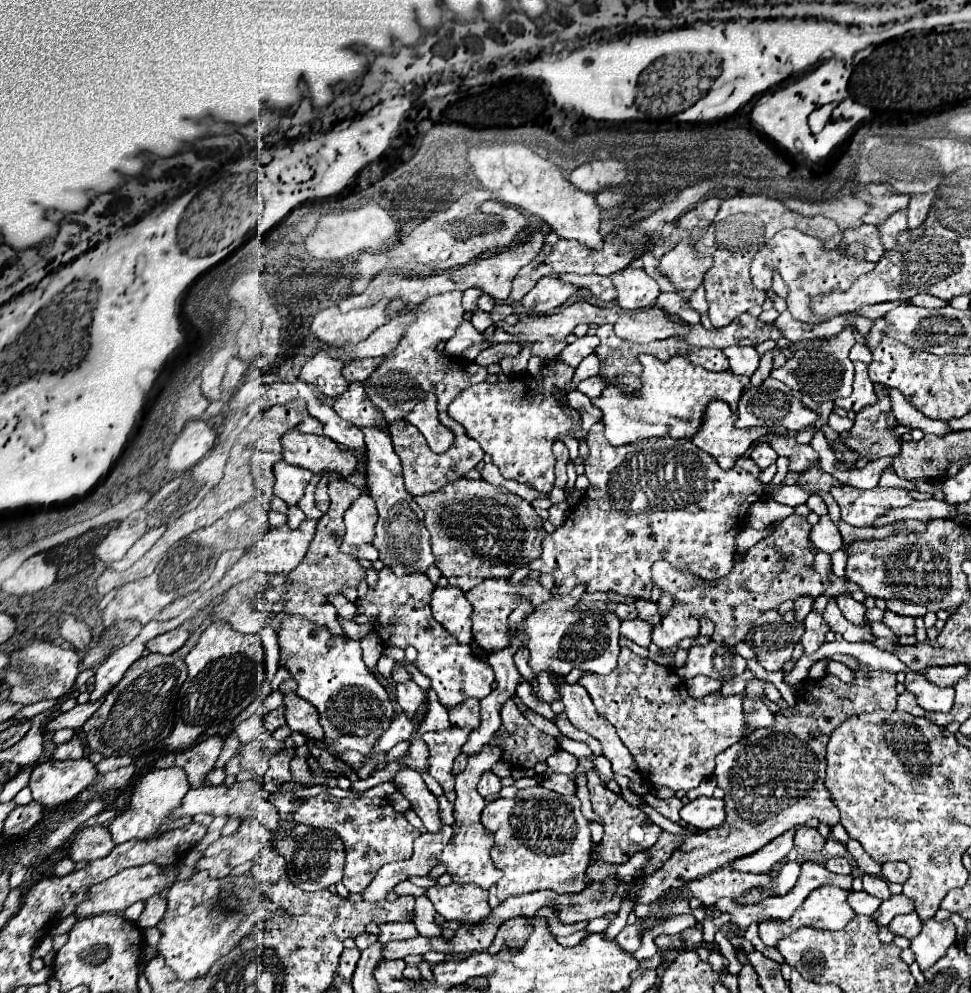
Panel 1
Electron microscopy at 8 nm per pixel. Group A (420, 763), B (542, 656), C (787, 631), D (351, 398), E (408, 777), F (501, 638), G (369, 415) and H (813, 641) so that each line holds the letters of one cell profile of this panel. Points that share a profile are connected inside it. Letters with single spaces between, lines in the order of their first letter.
A
B
C
D G
E
F
H

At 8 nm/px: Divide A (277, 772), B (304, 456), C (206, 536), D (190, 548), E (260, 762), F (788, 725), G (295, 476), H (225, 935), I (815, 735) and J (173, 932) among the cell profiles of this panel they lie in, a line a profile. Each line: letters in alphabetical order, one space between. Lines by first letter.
A
B
C D
E
F I
G
H J

